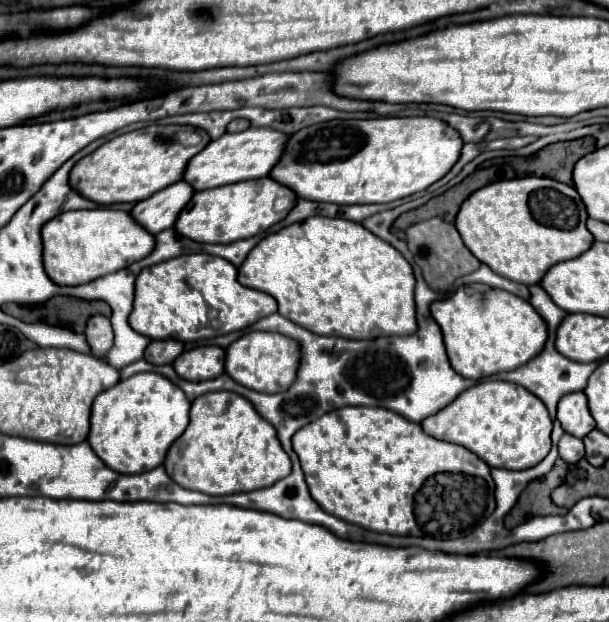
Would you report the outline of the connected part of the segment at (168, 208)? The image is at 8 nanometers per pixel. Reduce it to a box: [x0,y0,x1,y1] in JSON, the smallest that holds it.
[130,180,194,234]

